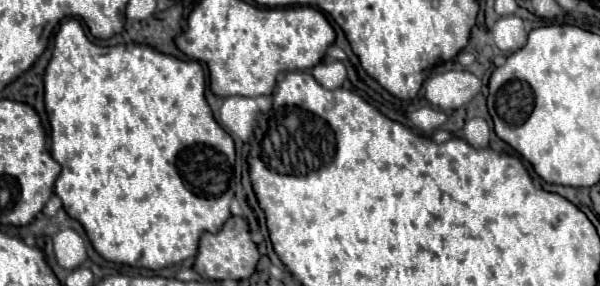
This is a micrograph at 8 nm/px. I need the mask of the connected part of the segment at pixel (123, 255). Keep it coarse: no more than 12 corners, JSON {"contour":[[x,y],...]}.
{"contour":[[61,24],[55,194],[111,262],[231,216],[205,74]]}

